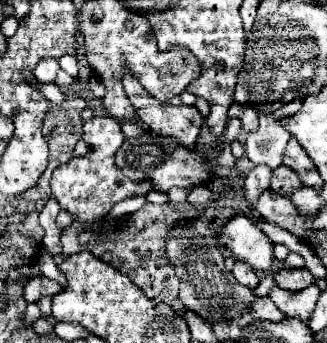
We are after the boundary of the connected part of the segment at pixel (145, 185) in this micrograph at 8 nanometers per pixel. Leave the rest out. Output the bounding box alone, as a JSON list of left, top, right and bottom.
[52,116,152,224]

